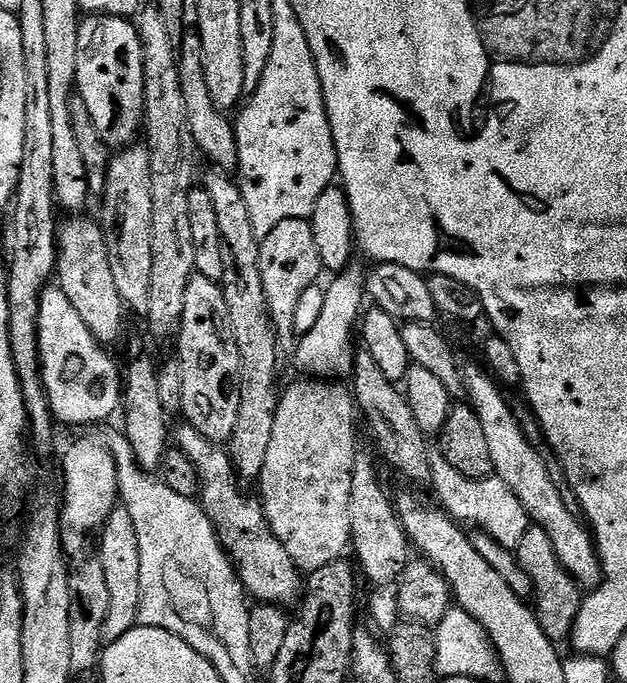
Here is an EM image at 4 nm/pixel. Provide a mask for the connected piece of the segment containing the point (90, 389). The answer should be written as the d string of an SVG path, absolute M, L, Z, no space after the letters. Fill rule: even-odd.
M49 286L40 295L38 314L38 346L40 347L40 377L44 379L44 389L52 407L55 423L96 424L108 420L122 408L122 372L116 369L114 361L108 357L109 349L90 334L86 322L82 322L78 310L70 306L70 298L58 286Z

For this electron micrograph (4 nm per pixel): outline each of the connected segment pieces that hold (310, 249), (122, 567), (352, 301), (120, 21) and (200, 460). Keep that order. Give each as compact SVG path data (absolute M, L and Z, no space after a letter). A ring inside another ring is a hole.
M287 220L274 226L270 234L260 241L260 273L262 286L266 290L268 313L272 316L272 325L276 328L276 339L291 341L294 336L294 314L297 303L306 288L315 285L320 279L322 265L318 245L314 240L314 230L308 220Z
M118 506L110 514L110 518L104 523L99 533L100 552L98 558L102 562L102 570L106 570L106 586L110 589L110 614L106 614L106 626L102 626L105 645L113 644L122 634L126 634L131 628L137 627L136 615L140 609L140 591L138 590L138 534L134 531L134 518L130 518L130 510Z
M356 266L339 273L332 285L327 285L322 314L309 333L301 335L296 344L296 368L308 378L343 381L353 375L355 366L354 325L361 319L360 303L366 300L366 276ZM353 323L353 324L352 324ZM346 376L346 377L344 377Z
M88 14L78 30L78 74L75 91L86 102L98 134L109 149L127 148L141 135L144 122L144 59L142 42L131 19Z
M181 423L181 428L174 432L174 444L179 448L190 462L194 462L196 473L200 479L199 503L205 514L212 520L216 527L216 535L220 537L220 543L224 545L234 567L236 575L240 578L240 584L245 593L253 601L278 604L281 606L295 605L302 596L302 572L297 568L290 554L286 554L286 546L278 542L278 538L270 531L270 522L264 513L264 506L255 495L247 496L241 487L242 481L236 474L236 468L232 465L232 457L228 455L228 449L224 444L215 444L210 438L198 434L190 423Z

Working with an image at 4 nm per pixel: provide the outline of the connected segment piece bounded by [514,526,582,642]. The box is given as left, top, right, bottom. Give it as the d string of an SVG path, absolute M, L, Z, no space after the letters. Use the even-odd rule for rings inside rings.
M535 526L528 527L526 534L522 534L522 542L518 542L514 551L516 560L532 583L534 611L546 638L550 638L553 642L567 641L572 635L572 627L580 609L581 585L577 584L576 579L558 562L558 556L554 554L554 546L551 545L546 530Z

